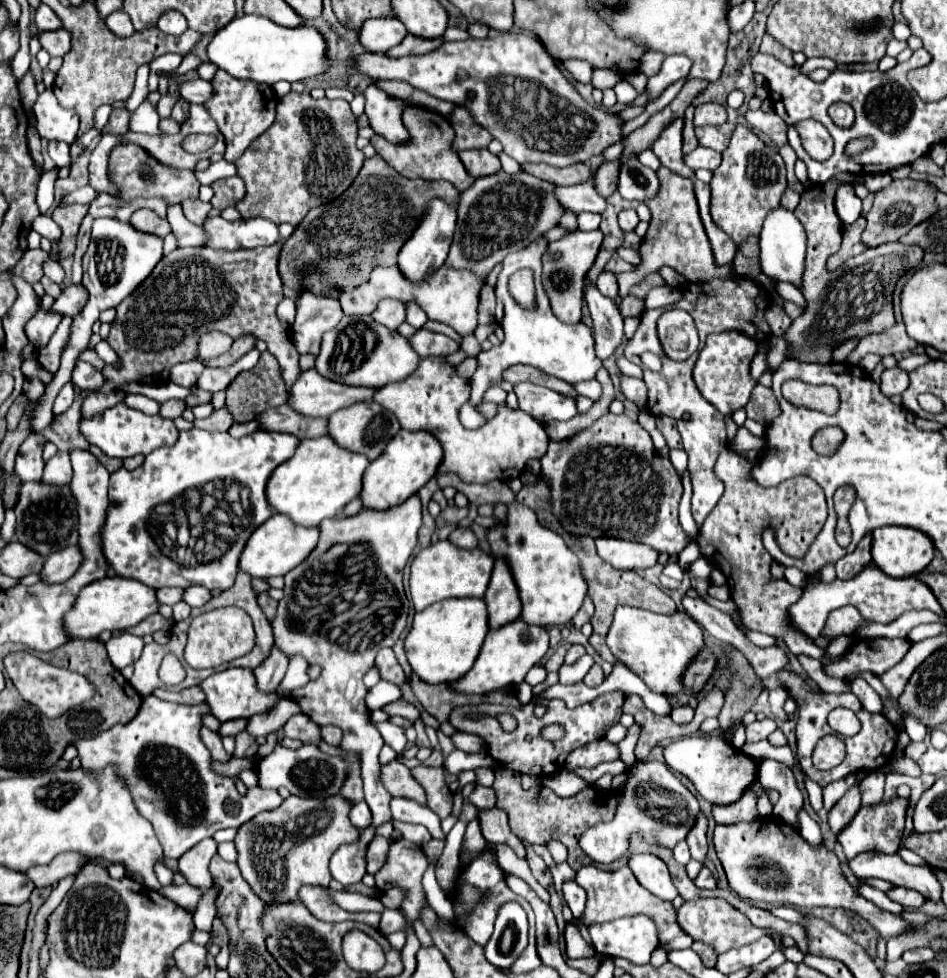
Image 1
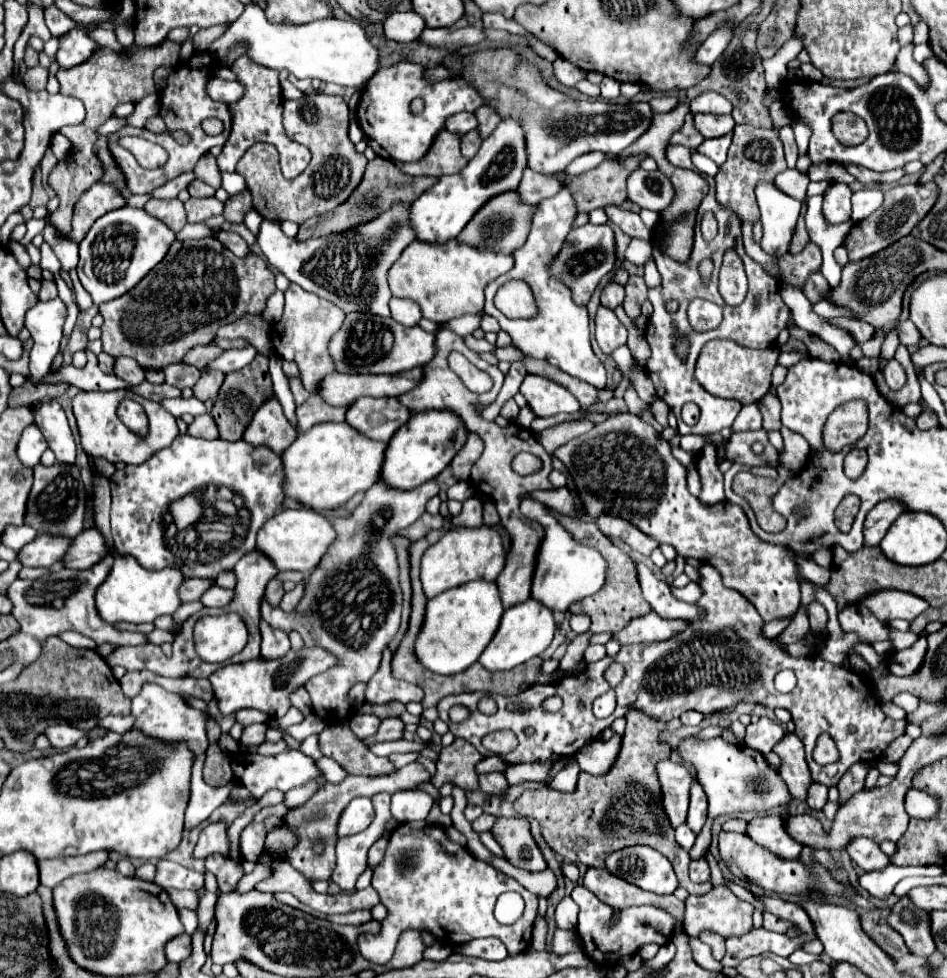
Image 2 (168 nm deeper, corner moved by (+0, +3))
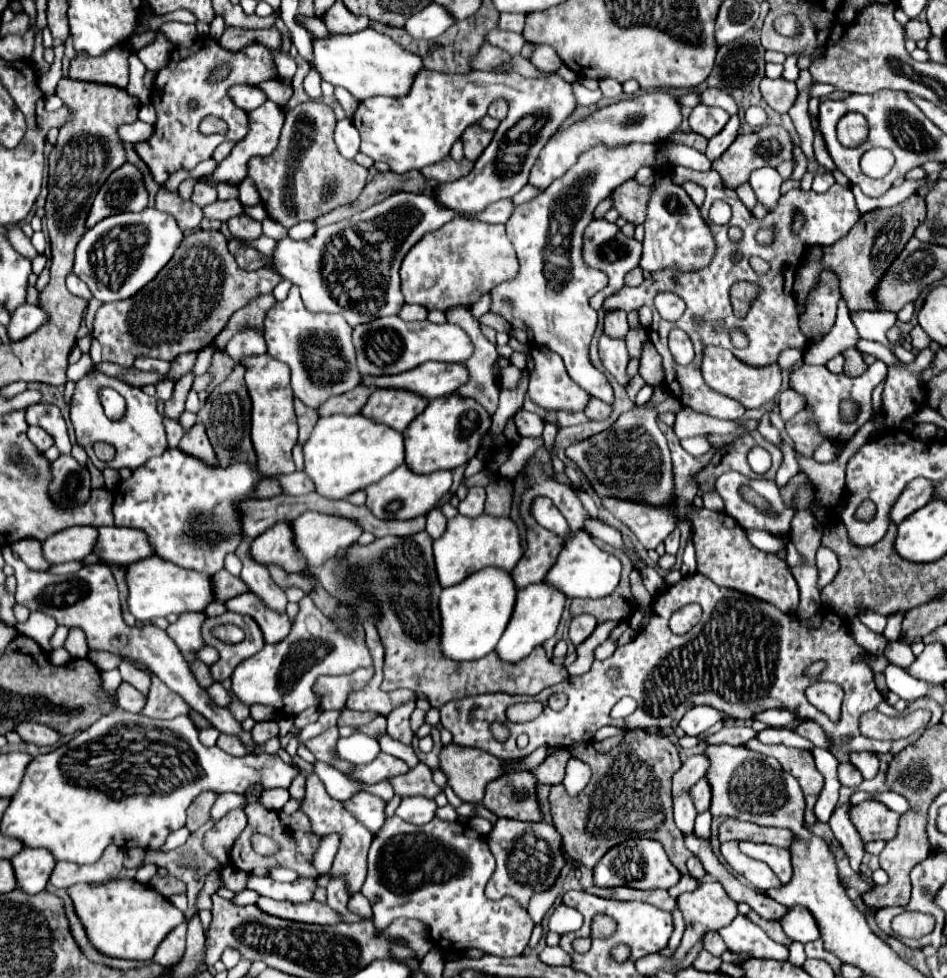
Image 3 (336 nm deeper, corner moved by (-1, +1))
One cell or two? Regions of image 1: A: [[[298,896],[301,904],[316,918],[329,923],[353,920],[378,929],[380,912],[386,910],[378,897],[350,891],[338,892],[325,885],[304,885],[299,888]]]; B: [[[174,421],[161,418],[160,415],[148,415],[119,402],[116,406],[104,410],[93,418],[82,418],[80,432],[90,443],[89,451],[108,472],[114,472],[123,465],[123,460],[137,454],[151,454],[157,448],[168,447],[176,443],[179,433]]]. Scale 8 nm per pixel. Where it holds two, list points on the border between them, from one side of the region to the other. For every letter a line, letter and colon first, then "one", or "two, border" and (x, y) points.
A: two, border (329, 889), (328, 891), (331, 896), (345, 909), (377, 910), (379, 912)
B: two, border (90, 445), (95, 444), (107, 455), (115, 456), (122, 460)

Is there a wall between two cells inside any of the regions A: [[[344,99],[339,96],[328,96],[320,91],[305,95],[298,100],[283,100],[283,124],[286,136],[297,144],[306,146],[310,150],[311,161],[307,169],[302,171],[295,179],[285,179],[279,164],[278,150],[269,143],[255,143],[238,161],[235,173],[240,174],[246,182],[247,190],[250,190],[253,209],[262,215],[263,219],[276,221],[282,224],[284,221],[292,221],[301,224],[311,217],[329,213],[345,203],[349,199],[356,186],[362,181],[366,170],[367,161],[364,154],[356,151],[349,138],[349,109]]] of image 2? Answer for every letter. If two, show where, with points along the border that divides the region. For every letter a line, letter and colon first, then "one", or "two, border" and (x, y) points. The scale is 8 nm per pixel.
A: one

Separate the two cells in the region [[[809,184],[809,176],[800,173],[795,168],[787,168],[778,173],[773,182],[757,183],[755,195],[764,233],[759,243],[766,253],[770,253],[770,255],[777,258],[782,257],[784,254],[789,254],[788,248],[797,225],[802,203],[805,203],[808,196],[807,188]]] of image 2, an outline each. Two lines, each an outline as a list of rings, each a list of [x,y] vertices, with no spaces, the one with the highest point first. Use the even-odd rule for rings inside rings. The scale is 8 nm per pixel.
[[[787,168],[781,173],[778,173],[773,182],[780,191],[795,197],[795,199],[799,199],[801,203],[805,203],[808,196],[807,188],[810,184],[807,174],[800,173],[795,168]]]
[[[758,182],[755,195],[764,233],[760,246],[777,258],[789,254],[788,248],[803,204],[777,189],[774,182]]]

